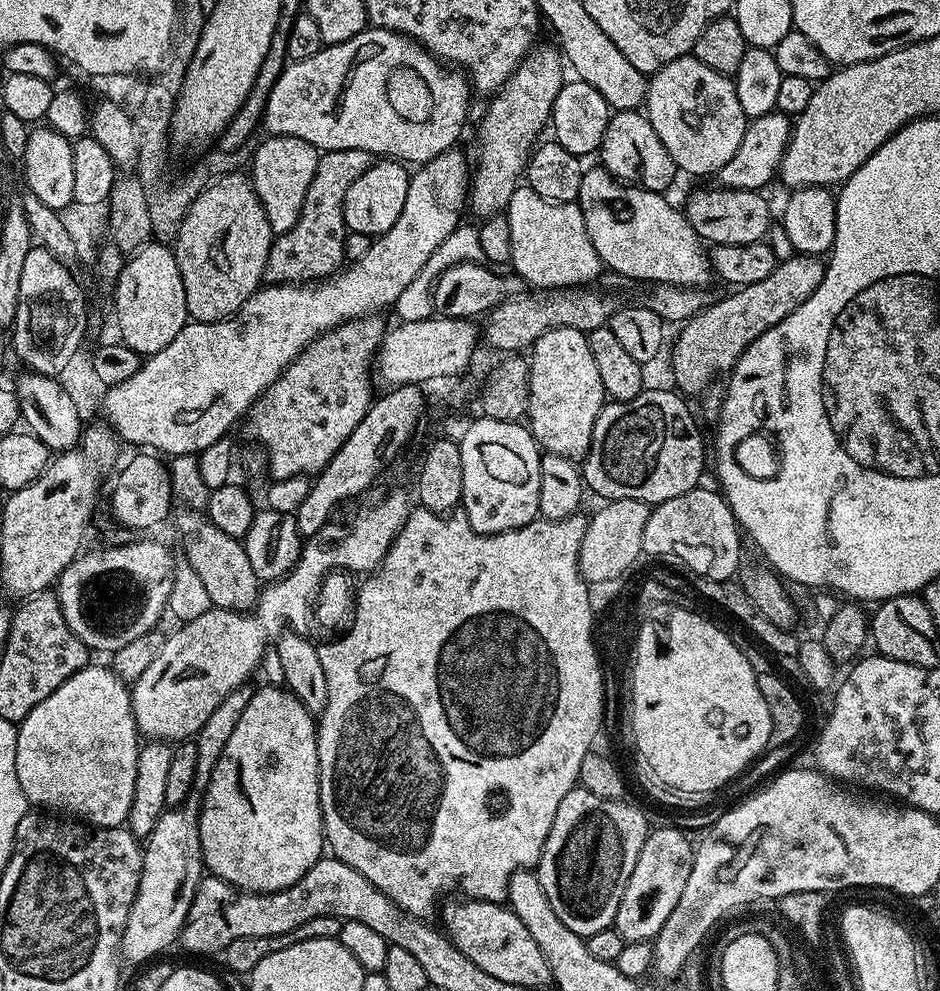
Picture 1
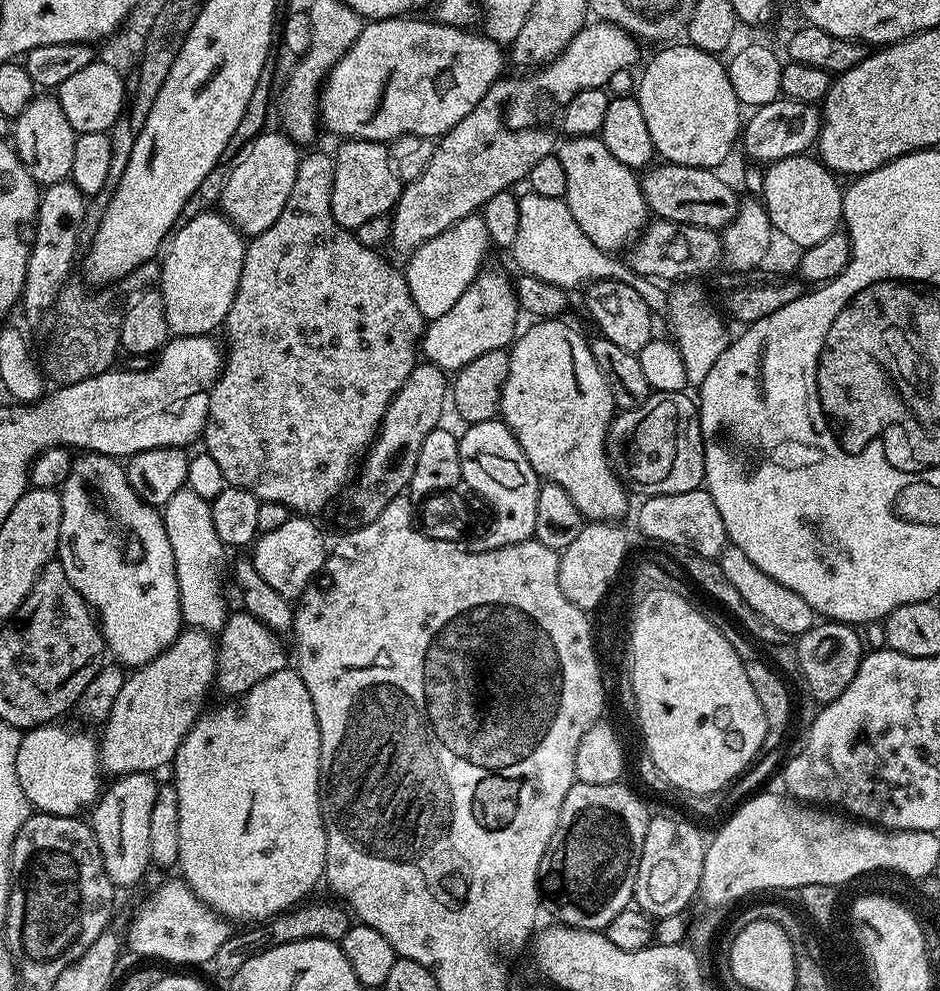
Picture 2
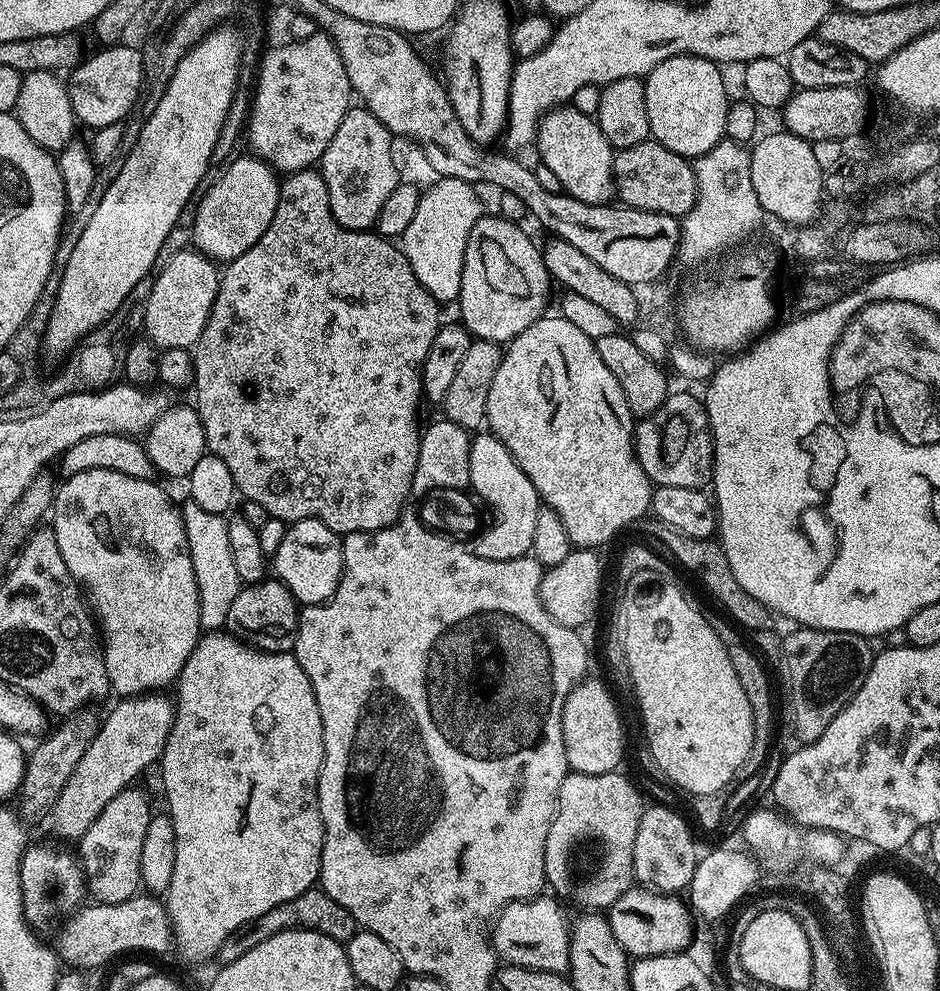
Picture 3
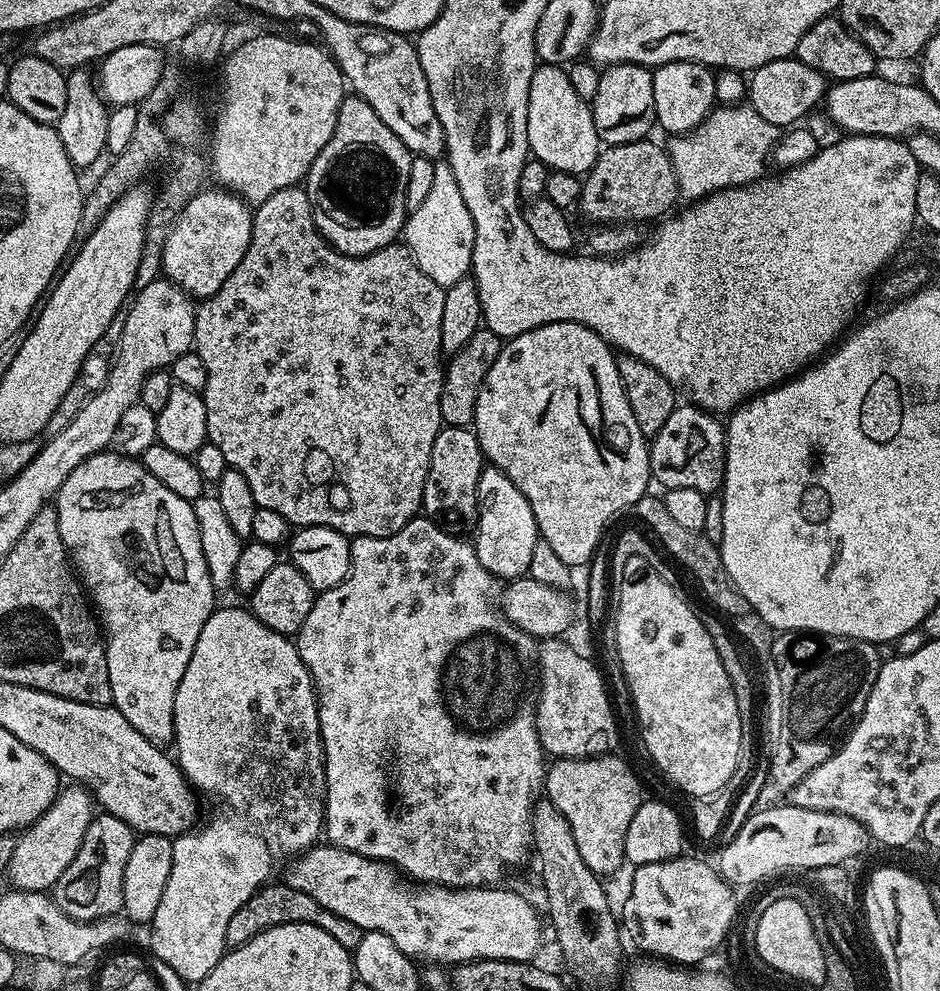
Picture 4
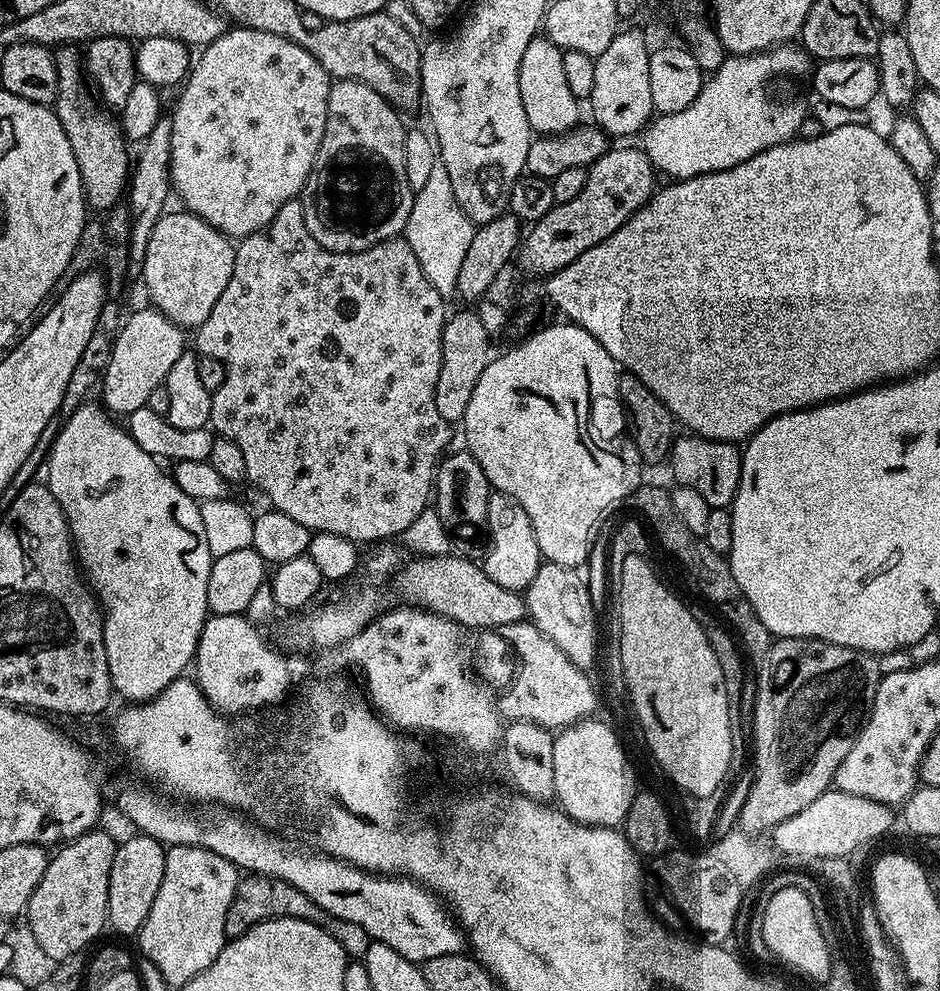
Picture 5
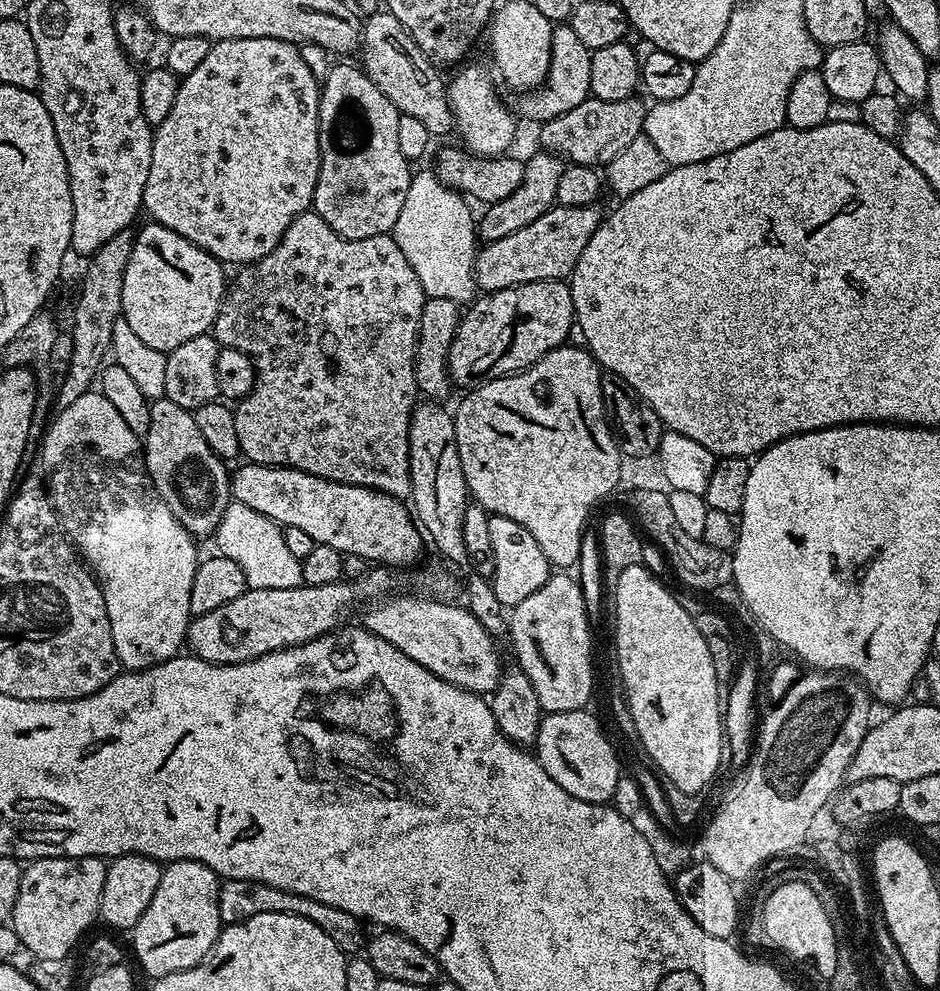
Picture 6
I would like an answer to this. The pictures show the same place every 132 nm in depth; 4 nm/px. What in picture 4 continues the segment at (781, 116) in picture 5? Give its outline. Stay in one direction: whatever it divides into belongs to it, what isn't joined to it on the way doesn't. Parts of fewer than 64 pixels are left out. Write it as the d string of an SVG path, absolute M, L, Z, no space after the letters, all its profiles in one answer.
M747 103L713 107L708 117L693 132L682 132L671 137L666 144L670 162L674 166L680 187L679 199L695 202L727 188L753 184L765 175L764 160L771 157L780 141L782 128L771 125Z

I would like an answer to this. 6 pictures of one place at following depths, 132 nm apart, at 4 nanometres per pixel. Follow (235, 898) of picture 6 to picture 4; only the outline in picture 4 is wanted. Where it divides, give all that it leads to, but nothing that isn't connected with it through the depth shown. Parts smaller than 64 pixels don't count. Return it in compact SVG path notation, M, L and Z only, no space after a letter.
M269 882L258 889L253 896L246 898L246 902L238 906L238 910L234 910L230 923L226 925L226 945L229 949L237 948L250 942L250 938L257 936L262 930L287 924L318 926L326 930L326 934L330 934L330 938L334 938L338 946L349 950L356 949L365 934L364 929L354 926L354 922L349 922L346 918L340 918L338 914L332 914L330 910L318 906L318 902L310 898L310 894L302 894L302 890L294 890L283 882Z

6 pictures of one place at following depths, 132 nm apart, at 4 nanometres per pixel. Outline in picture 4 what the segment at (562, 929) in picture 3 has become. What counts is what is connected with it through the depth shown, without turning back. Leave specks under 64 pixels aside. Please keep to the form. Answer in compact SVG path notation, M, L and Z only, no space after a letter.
M327 842L317 843L308 849L307 852L301 852L288 864L282 876L283 883L288 884L294 890L302 890L302 894L310 894L310 898L314 898L314 902L318 902L318 906L322 906L326 910L330 910L332 914L338 914L340 918L346 918L349 922L354 922L354 926L364 929L365 932L381 932L386 934L386 938L390 938L390 942L394 942L394 946L398 946L398 950L402 950L402 954L411 956L417 961L435 962L440 966L455 966L457 964L467 964L470 960L518 960L521 962L532 962L537 959L536 955L540 952L540 947L544 944L544 928L546 932L546 924L536 913L536 908L523 896L520 892L511 892L508 888L500 888L504 886L481 886L479 888L445 888L442 884L421 884L413 883L411 879L405 878L391 864L383 864L380 860L371 860L362 854L354 854L345 848L335 848L333 844Z

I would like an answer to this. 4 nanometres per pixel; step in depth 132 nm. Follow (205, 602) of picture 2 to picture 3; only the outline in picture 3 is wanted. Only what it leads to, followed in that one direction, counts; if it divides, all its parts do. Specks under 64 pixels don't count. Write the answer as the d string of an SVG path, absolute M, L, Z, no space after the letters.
M185 503L185 508L182 508L182 515L184 517L184 529L186 530L186 542L190 550L190 562L194 562L194 578L198 582L198 610L200 611L200 626L204 630L220 630L226 625L226 614L230 614L230 605L234 603L234 598L238 598L242 583L236 570L234 570L233 555L230 554L229 535L227 534L228 521L223 515L218 513L211 513L207 510L202 510L201 506L194 503Z

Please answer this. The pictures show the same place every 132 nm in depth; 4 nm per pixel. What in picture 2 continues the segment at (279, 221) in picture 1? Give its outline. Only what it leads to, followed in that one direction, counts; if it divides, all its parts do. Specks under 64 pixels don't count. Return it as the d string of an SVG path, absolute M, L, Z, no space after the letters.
M265 130L248 143L242 159L235 165L237 168L229 171L226 190L218 201L223 215L245 237L262 234L262 230L270 230L270 226L278 222L278 214L282 214L282 206L286 206L286 198L290 198L290 190L294 190L301 155L296 141L280 130Z

